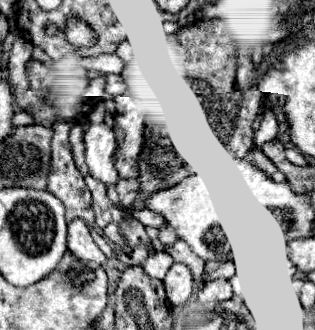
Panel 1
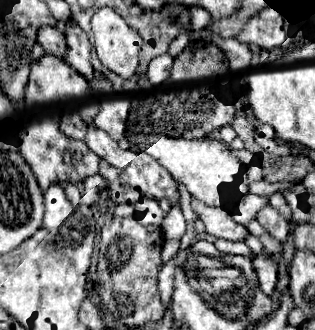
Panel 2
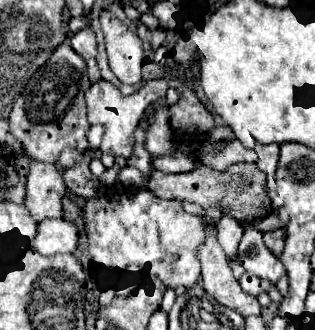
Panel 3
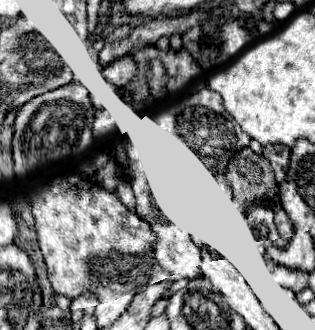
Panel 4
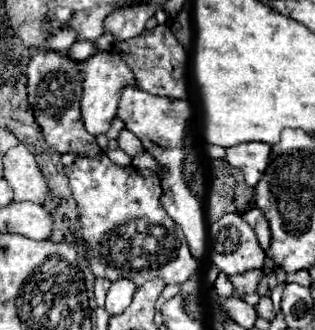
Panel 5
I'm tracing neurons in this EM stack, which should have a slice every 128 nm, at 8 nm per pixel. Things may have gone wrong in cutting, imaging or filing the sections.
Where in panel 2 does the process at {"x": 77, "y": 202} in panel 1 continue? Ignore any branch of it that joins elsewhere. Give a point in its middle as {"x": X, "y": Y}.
{"x": 51, "y": 156}

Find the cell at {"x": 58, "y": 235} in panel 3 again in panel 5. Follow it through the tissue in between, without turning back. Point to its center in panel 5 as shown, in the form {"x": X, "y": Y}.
{"x": 29, "y": 219}

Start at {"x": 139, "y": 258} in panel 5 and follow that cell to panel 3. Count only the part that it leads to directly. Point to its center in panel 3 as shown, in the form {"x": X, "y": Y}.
{"x": 137, "y": 229}

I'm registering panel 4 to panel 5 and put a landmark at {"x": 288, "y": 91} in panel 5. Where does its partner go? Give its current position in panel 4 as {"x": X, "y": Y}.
{"x": 313, "y": 95}

